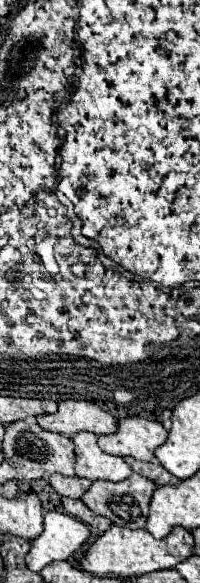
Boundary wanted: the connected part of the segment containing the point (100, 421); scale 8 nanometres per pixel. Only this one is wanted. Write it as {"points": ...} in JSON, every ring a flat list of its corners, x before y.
{"points":[[63,400,59,402,59,410,55,414,39,416,37,424,43,430,57,432,69,438,83,430,97,436,117,432,117,420,97,404,85,400]]}

